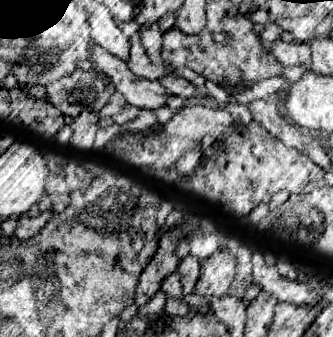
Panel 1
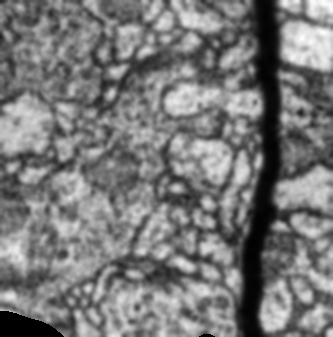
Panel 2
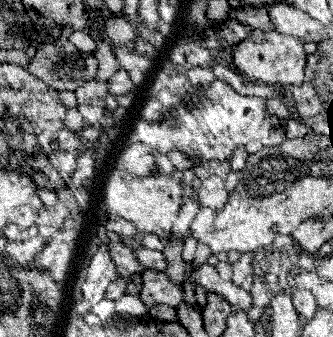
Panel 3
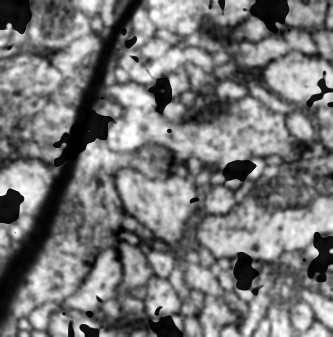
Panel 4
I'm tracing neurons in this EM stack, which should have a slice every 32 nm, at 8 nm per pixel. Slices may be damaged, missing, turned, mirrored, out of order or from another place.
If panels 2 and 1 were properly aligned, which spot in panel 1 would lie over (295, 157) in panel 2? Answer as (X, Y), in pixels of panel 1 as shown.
(307, 226)

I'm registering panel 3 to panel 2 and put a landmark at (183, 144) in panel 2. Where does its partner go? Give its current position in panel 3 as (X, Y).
(117, 182)

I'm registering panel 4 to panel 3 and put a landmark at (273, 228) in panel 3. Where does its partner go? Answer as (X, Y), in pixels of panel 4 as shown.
(280, 242)

